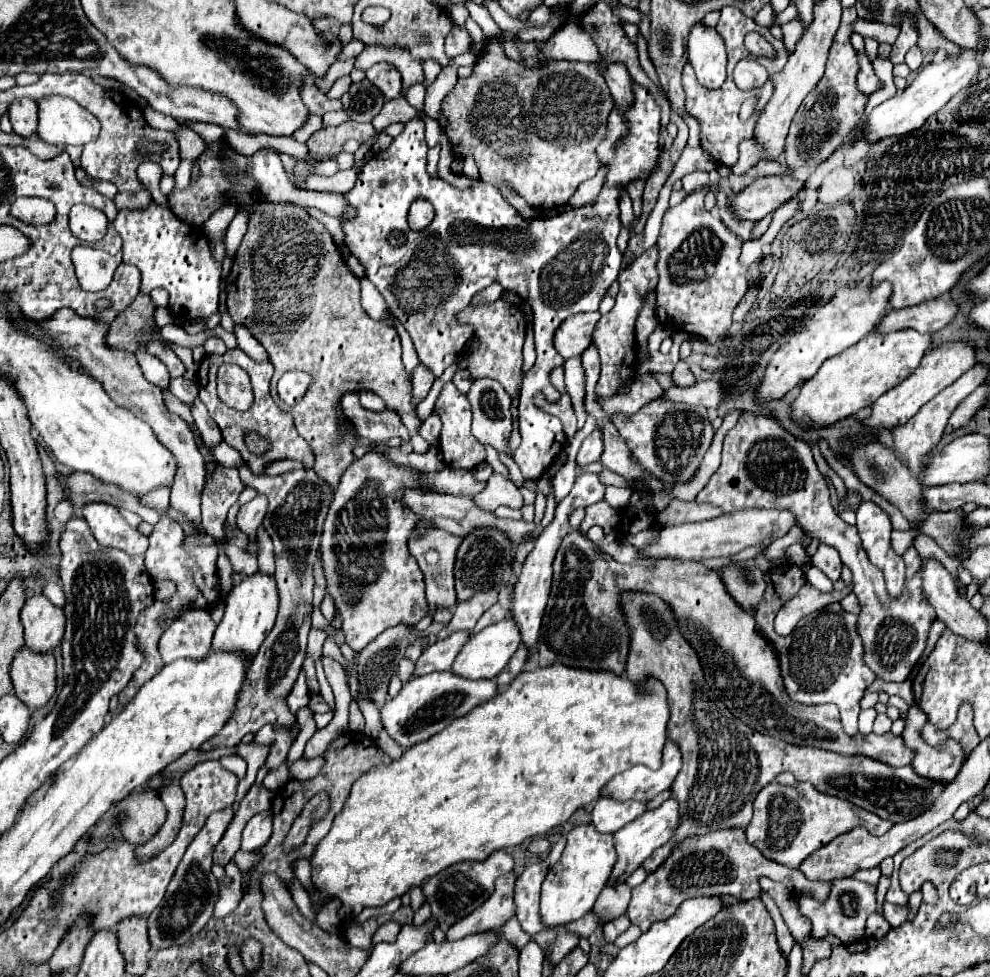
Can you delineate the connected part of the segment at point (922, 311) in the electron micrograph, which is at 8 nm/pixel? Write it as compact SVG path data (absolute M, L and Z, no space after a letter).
M945 295L939 299L925 301L921 305L889 311L883 317L883 321L877 325L877 329L889 333L903 327L911 327L921 333L935 333L947 327L957 313L959 313L959 305L949 295Z

